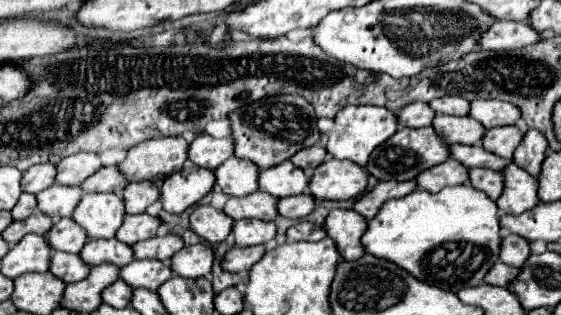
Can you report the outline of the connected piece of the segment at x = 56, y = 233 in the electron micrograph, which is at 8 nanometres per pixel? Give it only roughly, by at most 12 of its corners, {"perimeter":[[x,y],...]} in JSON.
{"perimeter":[[73,218],[57,220],[49,234],[53,250],[77,254],[87,232]]}

